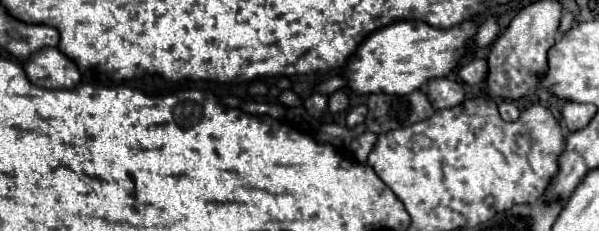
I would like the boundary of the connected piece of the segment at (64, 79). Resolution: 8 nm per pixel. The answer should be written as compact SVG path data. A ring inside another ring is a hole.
M41 48L29 64L21 66L29 80L33 80L33 84L41 84L41 88L73 88L81 78L77 66L57 48Z

